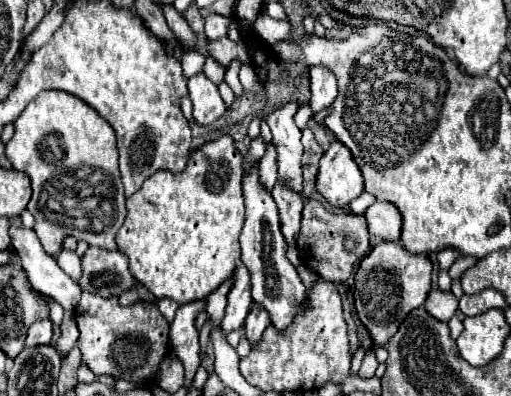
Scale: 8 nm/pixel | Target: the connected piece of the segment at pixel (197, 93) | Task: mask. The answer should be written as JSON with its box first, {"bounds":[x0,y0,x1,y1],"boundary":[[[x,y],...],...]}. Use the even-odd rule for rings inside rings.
{"bounds":[188,71,226,125],"boundary":[[[202,71],[188,79],[188,93],[194,103],[194,119],[200,125],[210,125],[226,111],[218,85],[212,83]]]}

